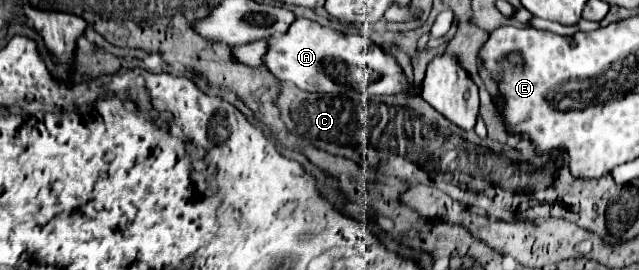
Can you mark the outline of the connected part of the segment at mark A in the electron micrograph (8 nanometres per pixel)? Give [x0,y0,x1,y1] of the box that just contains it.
[262,18,414,94]

